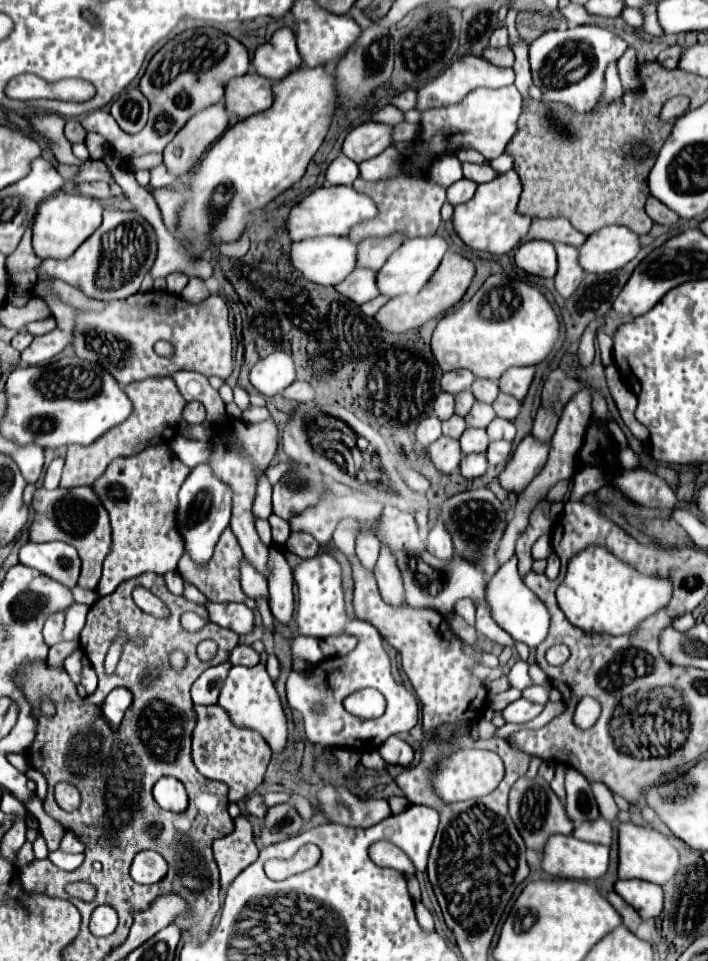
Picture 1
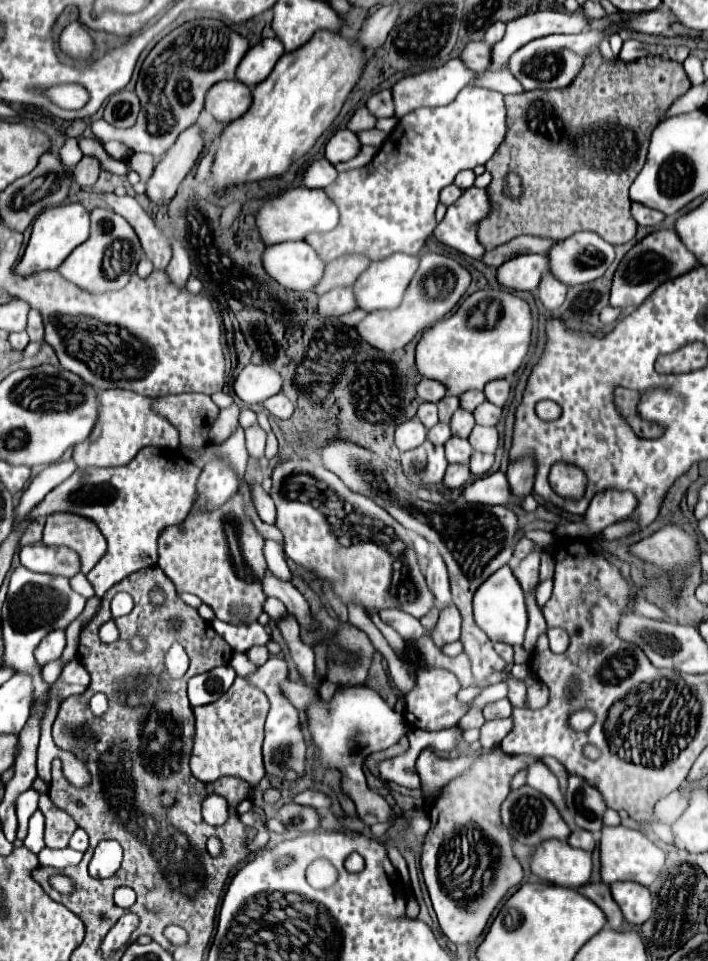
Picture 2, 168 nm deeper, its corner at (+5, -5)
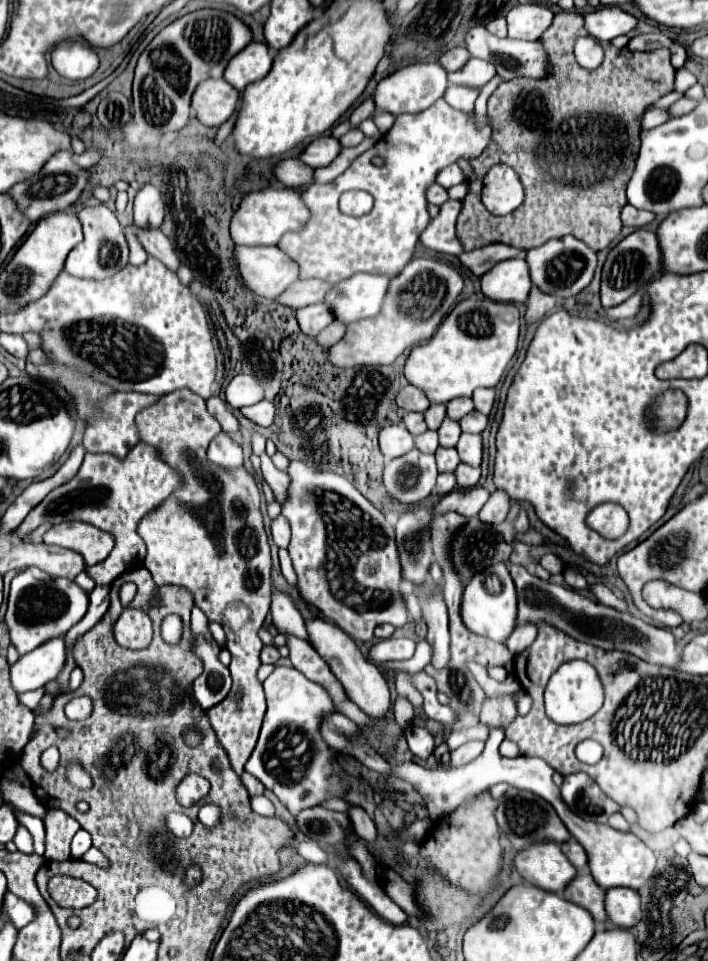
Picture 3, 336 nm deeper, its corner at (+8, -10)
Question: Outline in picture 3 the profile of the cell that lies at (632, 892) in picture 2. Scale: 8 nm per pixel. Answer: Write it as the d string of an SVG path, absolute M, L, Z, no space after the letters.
M613 887L613 889L605 890L605 910L609 919L623 929L635 927L641 917L641 897L635 889L627 889L627 887Z

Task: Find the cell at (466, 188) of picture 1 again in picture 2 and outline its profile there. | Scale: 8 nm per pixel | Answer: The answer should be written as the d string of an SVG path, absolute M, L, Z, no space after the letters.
M450 184L450 186L442 188L442 192L440 192L440 202L442 202L444 206L450 206L450 204L454 204L454 202L460 198L460 194L462 194L462 190L460 190L458 186Z

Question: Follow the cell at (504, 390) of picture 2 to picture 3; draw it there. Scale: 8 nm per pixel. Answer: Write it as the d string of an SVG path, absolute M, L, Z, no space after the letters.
M477 389L473 393L473 401L475 401L475 409L489 415L495 403L495 389Z

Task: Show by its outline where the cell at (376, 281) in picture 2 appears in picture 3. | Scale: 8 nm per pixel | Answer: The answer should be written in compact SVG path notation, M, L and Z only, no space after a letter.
M357 273L337 283L333 291L329 291L329 297L325 297L325 301L329 303L329 307L333 307L335 317L343 323L367 319L381 311L389 281L389 275Z

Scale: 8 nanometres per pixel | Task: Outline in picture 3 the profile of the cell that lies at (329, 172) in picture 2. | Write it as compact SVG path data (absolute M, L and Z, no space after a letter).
M285 159L273 169L275 177L289 189L301 189L315 181L315 169L299 159Z

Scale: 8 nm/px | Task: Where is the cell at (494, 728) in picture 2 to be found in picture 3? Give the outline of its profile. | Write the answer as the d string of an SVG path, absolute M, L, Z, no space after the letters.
M469 741L469 743L461 745L459 749L451 751L451 765L453 765L453 767L457 767L457 765L463 765L463 763L473 761L475 757L479 757L479 755L481 755L483 747L485 747L485 743L483 743L483 741Z

